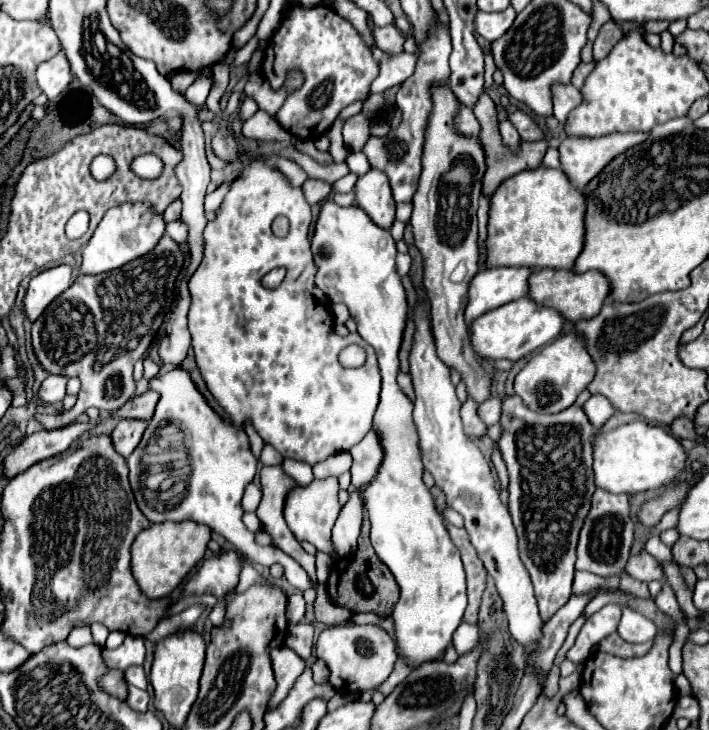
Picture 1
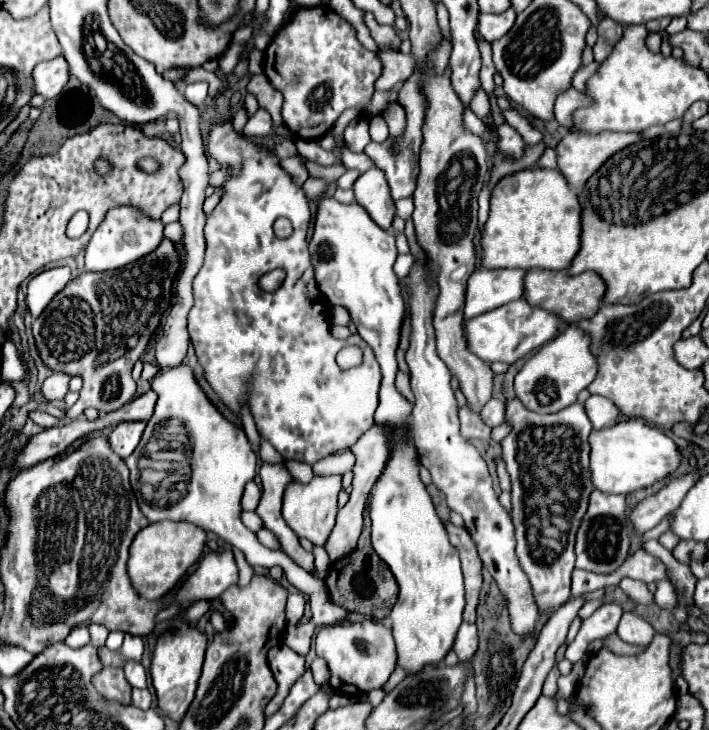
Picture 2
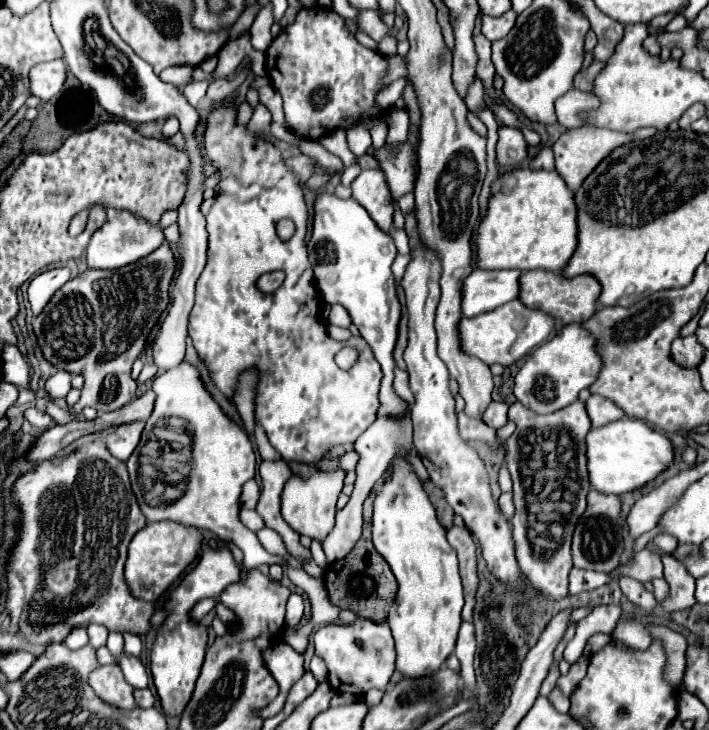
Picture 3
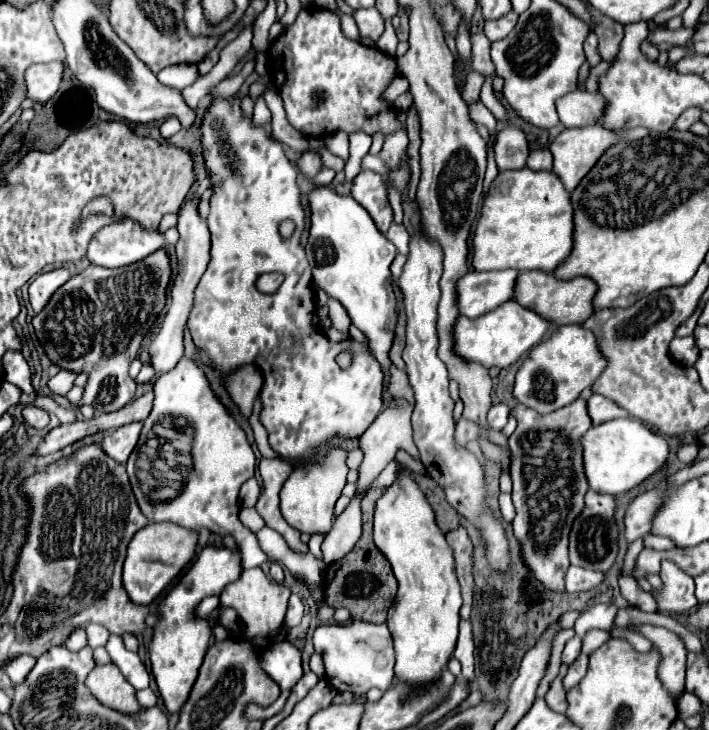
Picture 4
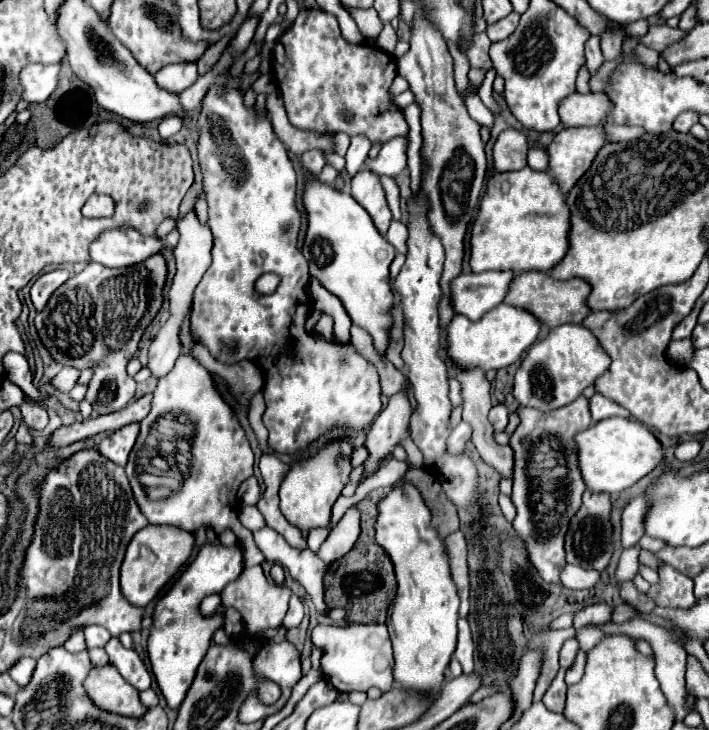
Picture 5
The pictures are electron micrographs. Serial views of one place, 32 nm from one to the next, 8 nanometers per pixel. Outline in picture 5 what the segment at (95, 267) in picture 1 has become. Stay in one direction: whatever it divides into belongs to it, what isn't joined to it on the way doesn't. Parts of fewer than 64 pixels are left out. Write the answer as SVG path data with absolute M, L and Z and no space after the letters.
M132 228L108 230L92 244L92 260L108 268L124 268L144 262L164 248L164 242L156 236L142 236Z

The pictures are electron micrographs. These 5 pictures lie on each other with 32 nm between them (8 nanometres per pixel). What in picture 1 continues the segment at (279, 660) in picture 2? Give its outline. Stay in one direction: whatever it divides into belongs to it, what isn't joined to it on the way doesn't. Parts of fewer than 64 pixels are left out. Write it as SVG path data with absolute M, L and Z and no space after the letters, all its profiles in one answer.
M280 646L280 648L272 648L270 650L270 660L272 660L272 670L278 682L278 688L268 704L268 710L276 708L290 692L290 688L294 686L296 678L304 672L304 660L290 650L288 646Z

